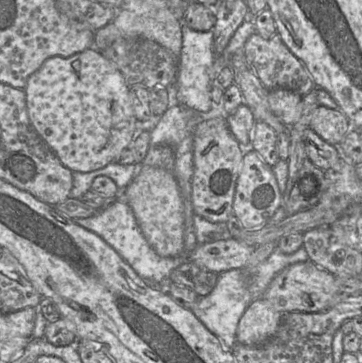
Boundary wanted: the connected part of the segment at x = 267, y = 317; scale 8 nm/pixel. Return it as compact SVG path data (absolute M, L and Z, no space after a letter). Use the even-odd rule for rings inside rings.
M265 297L253 301L245 310L239 320L236 339L237 343L244 345L261 345L277 331L283 313L277 311Z

